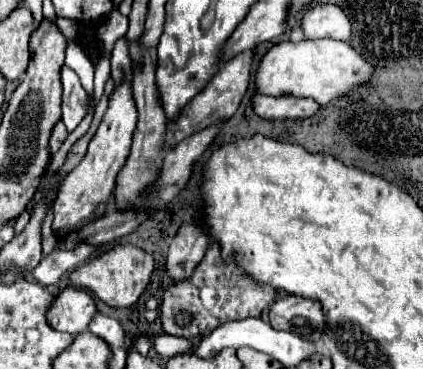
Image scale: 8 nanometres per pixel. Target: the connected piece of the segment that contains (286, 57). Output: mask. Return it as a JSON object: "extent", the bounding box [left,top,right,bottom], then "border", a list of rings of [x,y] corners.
{"extent":[256,40,374,106],"border":[[[302,40],[280,42],[272,46],[262,58],[256,74],[256,86],[260,94],[268,96],[298,96],[314,98],[320,106],[344,96],[346,92],[368,84],[374,66],[362,54],[358,54],[348,42],[340,40]]]}

